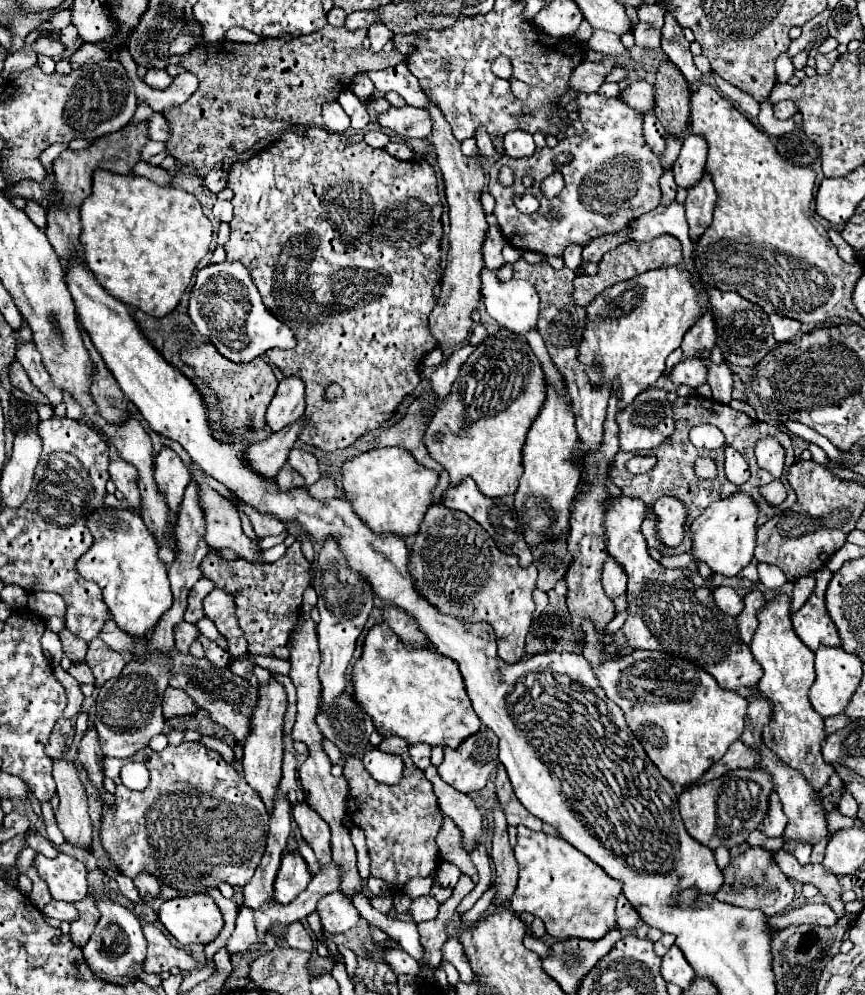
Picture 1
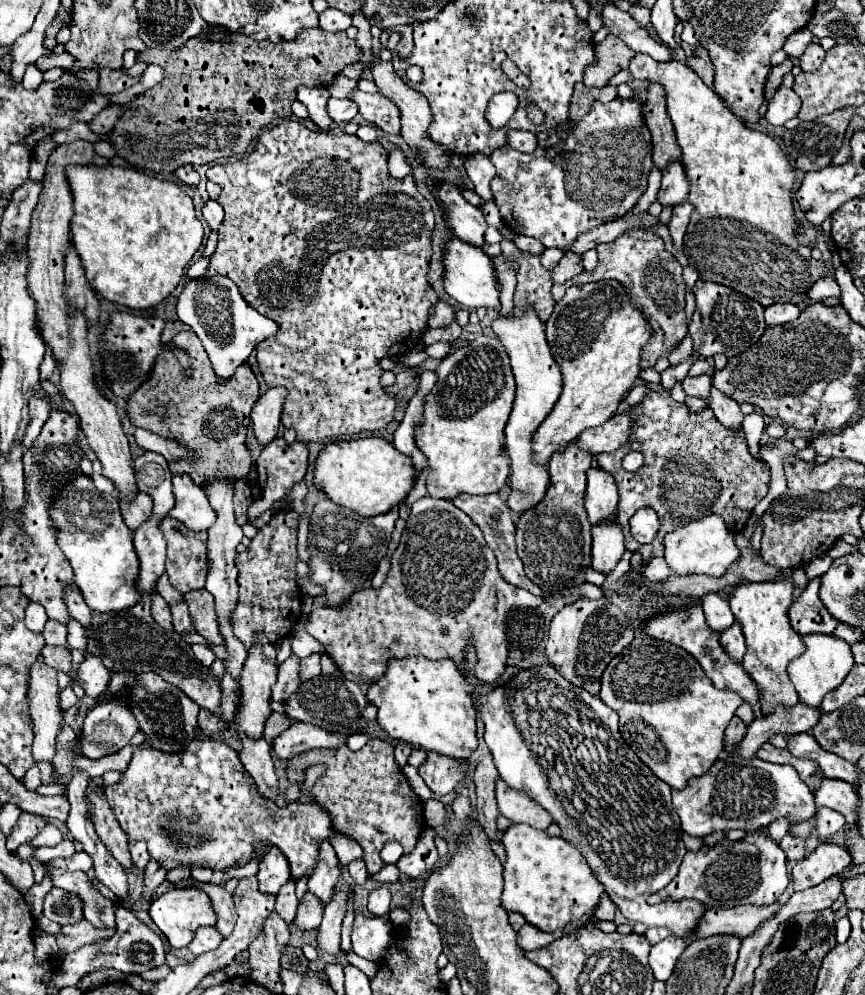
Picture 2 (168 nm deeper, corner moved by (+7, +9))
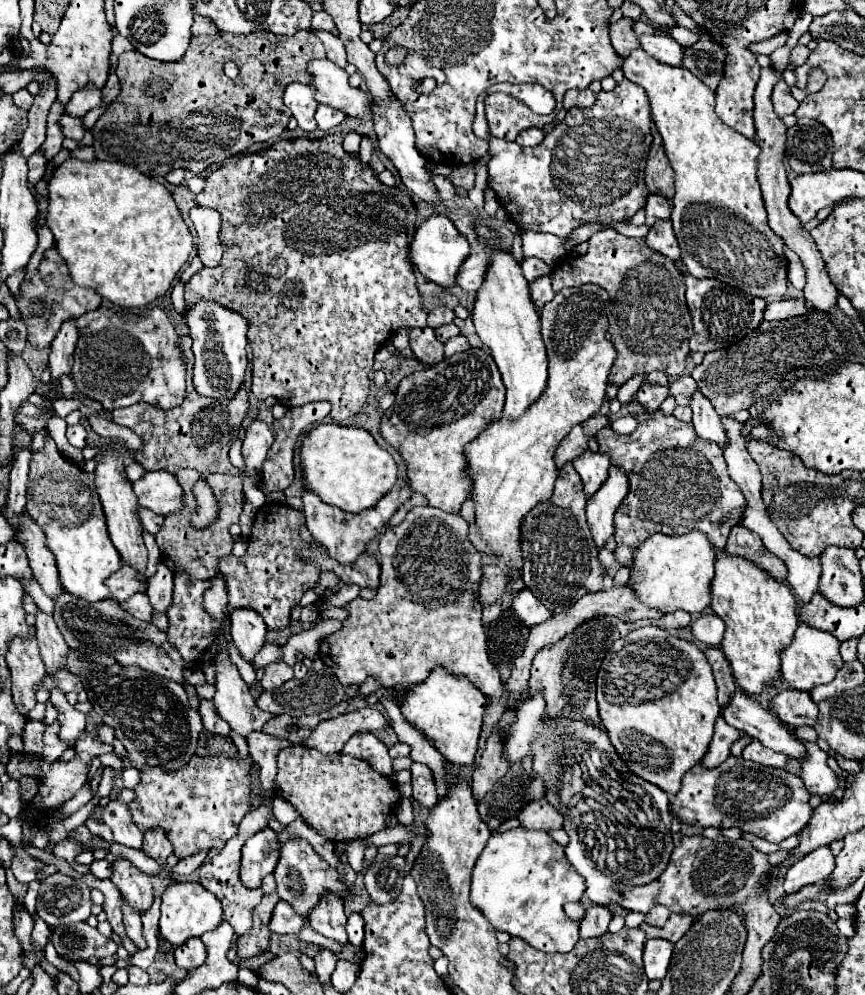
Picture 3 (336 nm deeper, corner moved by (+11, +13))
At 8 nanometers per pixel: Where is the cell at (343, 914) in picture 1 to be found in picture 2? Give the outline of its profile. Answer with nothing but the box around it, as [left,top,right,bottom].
[294,891,324,931]

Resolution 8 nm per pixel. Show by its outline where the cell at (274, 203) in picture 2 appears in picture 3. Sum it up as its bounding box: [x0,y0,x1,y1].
[184,135,426,421]

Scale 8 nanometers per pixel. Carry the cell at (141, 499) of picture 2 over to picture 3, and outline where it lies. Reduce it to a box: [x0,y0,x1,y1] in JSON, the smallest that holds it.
[140,509,164,535]

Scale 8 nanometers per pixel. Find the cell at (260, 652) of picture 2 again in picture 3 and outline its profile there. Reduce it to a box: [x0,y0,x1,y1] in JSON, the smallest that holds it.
[230,609,266,661]

